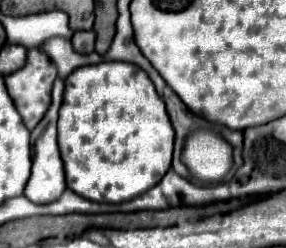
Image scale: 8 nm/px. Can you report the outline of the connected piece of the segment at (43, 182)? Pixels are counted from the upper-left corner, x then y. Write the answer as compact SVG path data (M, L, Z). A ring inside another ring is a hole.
M58 78L54 82L52 88L52 104L44 116L44 120L32 130L32 134L40 134L34 140L34 158L32 158L32 176L26 184L24 196L34 202L34 204L50 204L54 200L58 200L58 196L62 196L62 192L66 190L66 180L64 180L64 164L62 164L62 156L58 150L58 140L56 140L56 120L58 120L58 108L62 102L62 92L64 92L64 82Z

